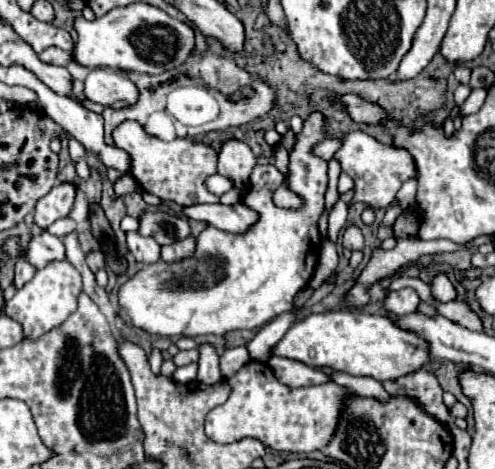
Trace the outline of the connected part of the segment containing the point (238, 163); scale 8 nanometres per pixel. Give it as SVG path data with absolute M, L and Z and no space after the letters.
M229 140L223 144L219 152L219 168L217 172L233 182L235 188L245 190L249 186L249 174L255 168L257 158L245 142Z

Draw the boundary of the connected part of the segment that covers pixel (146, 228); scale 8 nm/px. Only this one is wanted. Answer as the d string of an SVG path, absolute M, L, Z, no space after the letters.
M143 210L139 216L139 234L153 238L157 244L171 244L173 240L181 240L189 236L189 222L177 214L169 212L151 212Z

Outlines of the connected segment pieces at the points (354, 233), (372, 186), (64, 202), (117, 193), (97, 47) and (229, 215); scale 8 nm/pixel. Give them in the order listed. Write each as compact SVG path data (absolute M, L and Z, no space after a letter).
M347 226L343 234L343 248L349 250L363 250L363 234L357 226Z
M359 130L341 136L341 150L337 150L333 158L341 164L341 170L355 180L353 202L365 202L371 208L387 208L391 202L395 202L401 184L415 176L415 164L407 150L385 148L385 144Z
M61 184L55 186L47 196L43 196L33 212L33 222L39 228L49 228L55 220L65 218L73 206L75 200L75 186L73 184Z
M121 174L113 184L113 198L123 198L133 192L141 192L139 184L133 180L131 174Z
M143 2L113 8L111 12L95 20L77 16L75 32L79 36L75 42L75 62L85 68L107 66L121 68L125 72L163 74L171 68L181 66L193 50L193 30L187 24Z
M239 202L233 206L223 206L223 204L195 204L189 208L183 208L183 214L193 220L203 220L211 226L217 226L219 230L233 232L233 234L243 234L251 226L257 224L259 214L249 208L247 204Z

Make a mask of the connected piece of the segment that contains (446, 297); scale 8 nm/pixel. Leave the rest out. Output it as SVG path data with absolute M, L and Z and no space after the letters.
M445 274L435 276L431 290L433 290L433 296L435 296L439 302L455 300L455 286L449 282L449 278L447 278Z

